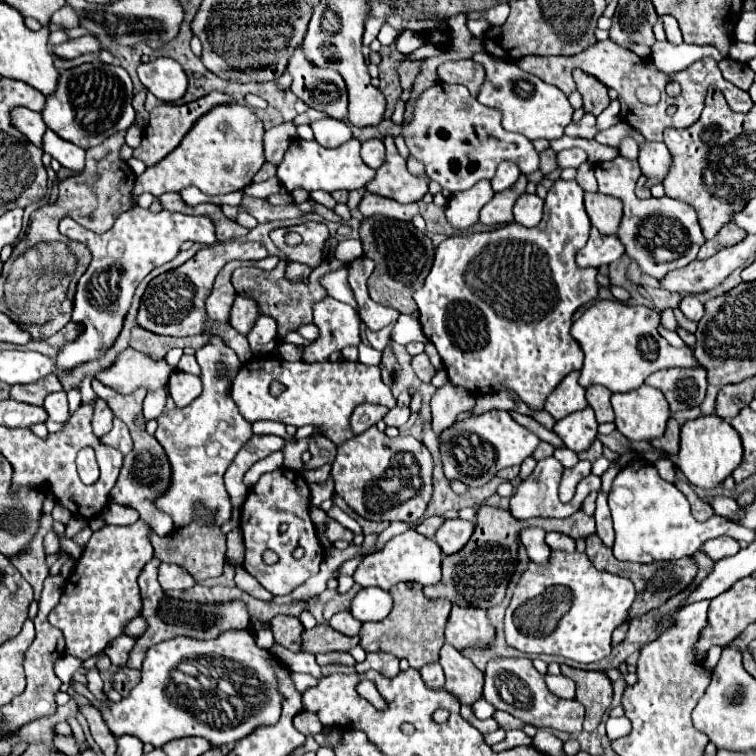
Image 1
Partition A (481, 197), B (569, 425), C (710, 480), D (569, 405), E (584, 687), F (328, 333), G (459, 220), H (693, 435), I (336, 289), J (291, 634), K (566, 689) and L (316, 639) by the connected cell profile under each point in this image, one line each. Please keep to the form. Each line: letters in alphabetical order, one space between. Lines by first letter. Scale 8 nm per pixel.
A G
B
C H
D
E
F
I
J
K
L

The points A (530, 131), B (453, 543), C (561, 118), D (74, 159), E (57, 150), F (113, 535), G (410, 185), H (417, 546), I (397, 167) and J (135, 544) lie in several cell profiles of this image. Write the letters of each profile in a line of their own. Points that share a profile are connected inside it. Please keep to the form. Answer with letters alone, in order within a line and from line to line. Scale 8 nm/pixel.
A C
B
D E
F J
G I
H

